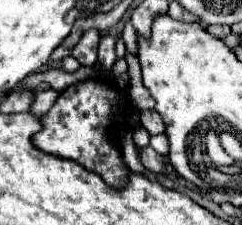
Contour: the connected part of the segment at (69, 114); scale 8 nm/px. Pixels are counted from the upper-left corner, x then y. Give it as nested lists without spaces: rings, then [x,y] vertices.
[[[86,78],[60,92],[56,104],[40,118],[42,130],[34,134],[32,144],[42,152],[82,164],[84,168],[100,174],[112,188],[124,188],[128,184],[130,168],[122,158],[124,154],[120,144],[110,132],[122,126],[134,128],[130,126],[132,114],[126,112],[134,112],[134,104],[124,88],[102,78]]]

